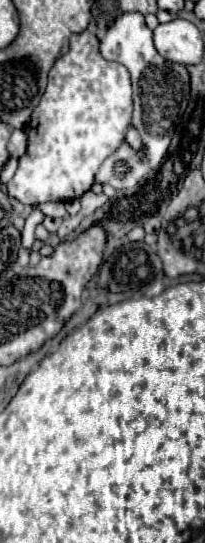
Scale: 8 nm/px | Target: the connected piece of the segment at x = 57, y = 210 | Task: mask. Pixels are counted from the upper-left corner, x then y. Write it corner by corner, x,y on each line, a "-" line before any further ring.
47,202
39,204
37,208
48,216
58,216
60,218
68,216
63,202

